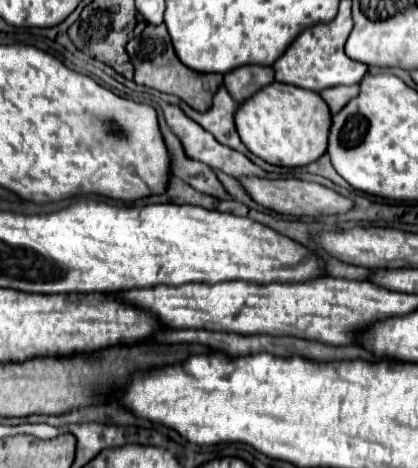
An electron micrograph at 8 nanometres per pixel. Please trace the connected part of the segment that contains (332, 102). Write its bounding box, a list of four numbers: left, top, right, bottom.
[319,85,359,113]

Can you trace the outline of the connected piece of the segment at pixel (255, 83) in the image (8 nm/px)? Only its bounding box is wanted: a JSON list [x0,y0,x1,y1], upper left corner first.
[225,65,273,103]

